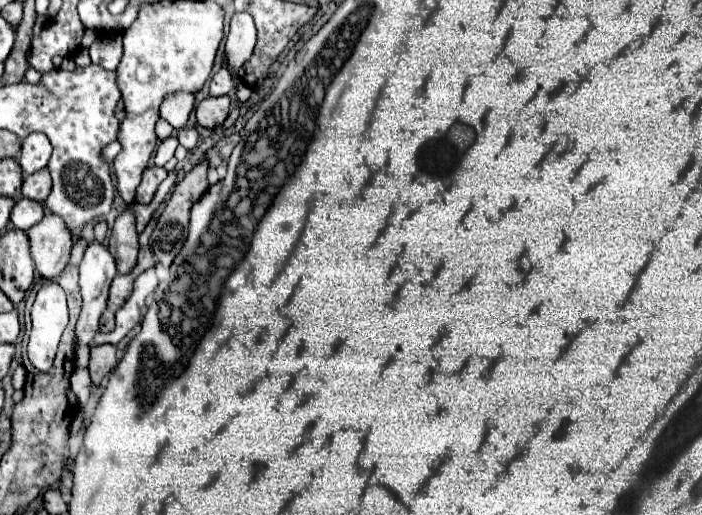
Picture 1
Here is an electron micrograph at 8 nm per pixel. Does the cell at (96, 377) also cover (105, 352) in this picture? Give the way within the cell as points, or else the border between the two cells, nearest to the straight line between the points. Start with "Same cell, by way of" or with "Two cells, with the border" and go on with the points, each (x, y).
Same cell, by way of (103, 365)

